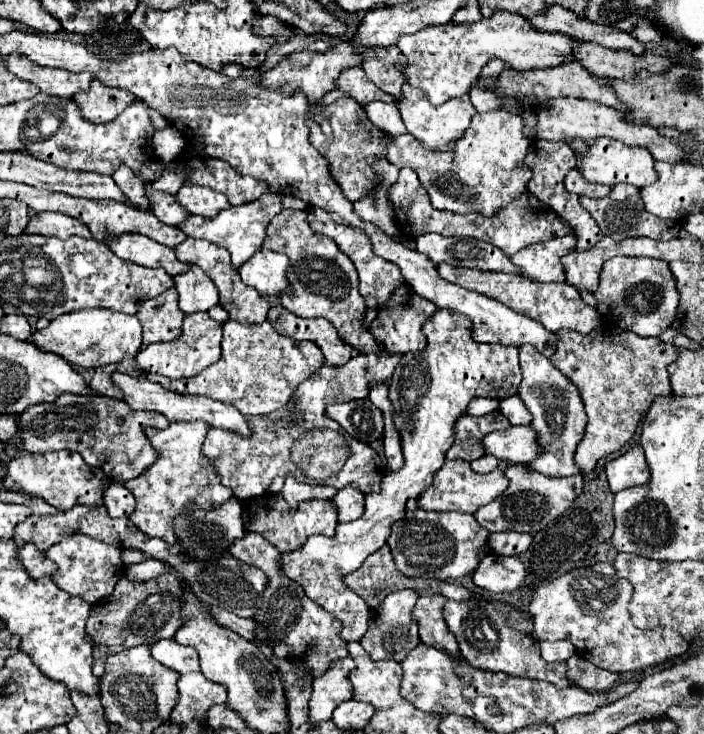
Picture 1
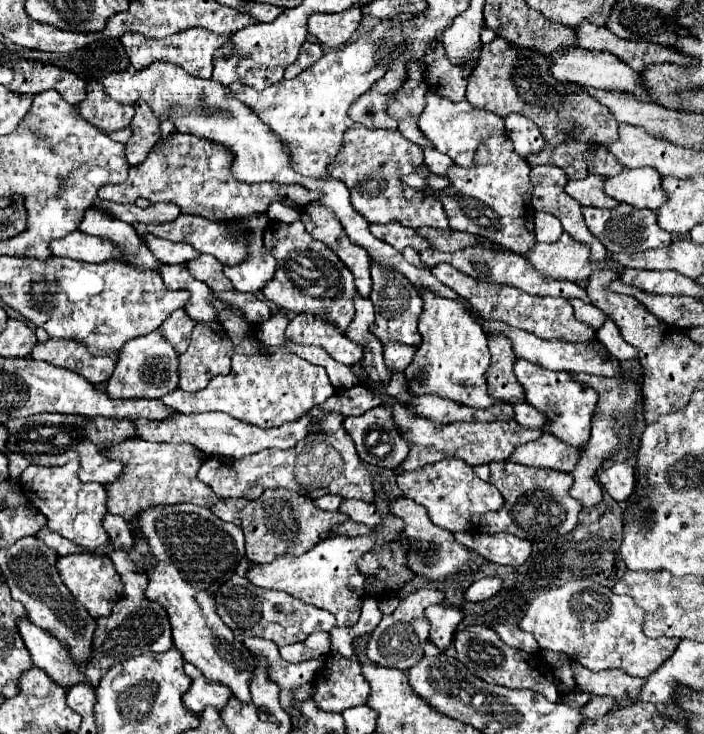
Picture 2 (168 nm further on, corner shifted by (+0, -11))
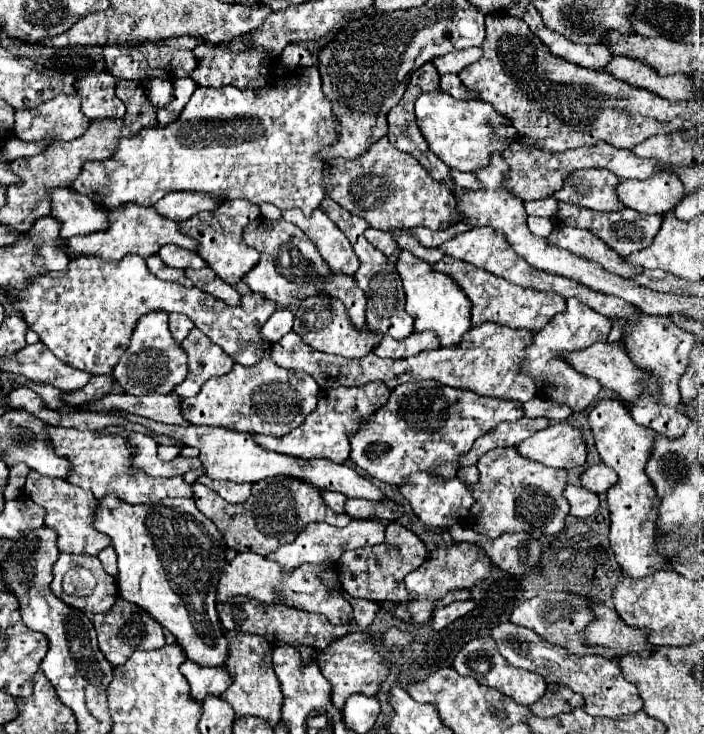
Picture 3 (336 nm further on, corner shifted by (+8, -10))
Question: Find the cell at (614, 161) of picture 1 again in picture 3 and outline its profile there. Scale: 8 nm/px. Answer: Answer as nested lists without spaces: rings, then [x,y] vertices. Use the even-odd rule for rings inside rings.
[[[656,172],[646,180],[622,180],[616,186],[620,202],[642,214],[666,214],[672,210],[680,196],[684,196],[684,186],[672,172]]]

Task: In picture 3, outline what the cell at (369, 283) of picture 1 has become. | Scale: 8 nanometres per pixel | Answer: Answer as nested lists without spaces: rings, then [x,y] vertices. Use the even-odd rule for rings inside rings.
[[[290,208],[282,212],[282,218],[296,224],[316,244],[322,258],[334,272],[354,276],[360,266],[360,260],[356,258],[342,230],[320,208],[316,208],[310,216],[304,216],[300,210]]]

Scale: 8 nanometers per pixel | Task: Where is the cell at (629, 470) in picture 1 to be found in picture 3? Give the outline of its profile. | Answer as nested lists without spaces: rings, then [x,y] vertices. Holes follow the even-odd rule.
[[[596,464],[596,466],[590,466],[582,476],[580,476],[580,482],[584,488],[596,492],[596,494],[602,494],[606,492],[608,488],[612,488],[618,480],[618,474],[612,472],[608,466],[604,464]]]

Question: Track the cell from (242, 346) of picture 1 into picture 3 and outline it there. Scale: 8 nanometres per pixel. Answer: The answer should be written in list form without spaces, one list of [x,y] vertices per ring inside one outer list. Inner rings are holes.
[[[264,358],[264,362],[258,362],[256,366],[234,364],[228,374],[210,378],[196,396],[182,398],[180,406],[182,416],[190,424],[210,424],[236,432],[284,436],[292,428],[300,426],[316,408],[318,394],[320,386],[310,374],[280,368],[276,362],[272,362],[272,358]]]

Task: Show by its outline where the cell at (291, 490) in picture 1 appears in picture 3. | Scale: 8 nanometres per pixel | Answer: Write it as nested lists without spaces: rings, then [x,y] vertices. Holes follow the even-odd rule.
[[[322,492],[322,500],[324,500],[324,504],[328,506],[328,508],[332,508],[334,512],[344,512],[344,500],[346,500],[346,496],[344,494],[340,494],[340,492]]]

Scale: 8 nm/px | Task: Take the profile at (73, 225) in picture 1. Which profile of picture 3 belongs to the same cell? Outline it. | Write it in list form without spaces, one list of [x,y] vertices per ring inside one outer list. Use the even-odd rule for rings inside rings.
[[[126,204],[126,206],[120,206],[120,208],[108,210],[108,218],[110,218],[110,228],[108,230],[68,238],[66,240],[68,252],[74,258],[96,256],[96,258],[102,258],[106,262],[118,262],[126,254],[138,254],[142,258],[148,258],[148,256],[156,254],[158,248],[164,246],[164,244],[176,244],[180,248],[188,248],[188,250],[194,250],[194,252],[198,250],[198,242],[194,238],[188,238],[186,234],[182,234],[178,222],[160,216],[154,208],[146,208],[146,206],[140,206],[140,204]]]

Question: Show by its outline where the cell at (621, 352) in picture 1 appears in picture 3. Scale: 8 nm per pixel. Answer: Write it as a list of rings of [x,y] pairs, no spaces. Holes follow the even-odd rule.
[[[566,484],[564,498],[570,502],[570,514],[576,518],[586,518],[598,510],[598,496],[582,486]]]

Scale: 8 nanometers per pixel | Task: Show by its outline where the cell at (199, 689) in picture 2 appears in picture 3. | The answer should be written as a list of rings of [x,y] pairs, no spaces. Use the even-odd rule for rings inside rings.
[[[190,660],[180,666],[180,672],[190,684],[190,696],[202,702],[206,696],[220,696],[230,686],[230,674],[224,668],[202,668]]]

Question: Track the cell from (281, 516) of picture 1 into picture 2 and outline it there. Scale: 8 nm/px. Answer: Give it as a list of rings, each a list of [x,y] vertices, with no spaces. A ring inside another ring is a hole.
[[[268,489],[256,501],[220,499],[212,509],[220,519],[238,525],[246,537],[246,559],[252,563],[268,563],[276,555],[300,555],[300,549],[312,549],[322,537],[332,535],[332,527],[348,517],[340,511],[330,513],[318,509],[314,499],[288,489]],[[258,513],[266,513],[258,517]]]

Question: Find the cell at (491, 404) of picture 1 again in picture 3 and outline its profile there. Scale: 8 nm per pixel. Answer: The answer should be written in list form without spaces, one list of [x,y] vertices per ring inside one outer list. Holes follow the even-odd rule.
[[[436,380],[400,384],[376,414],[360,420],[360,428],[348,436],[352,446],[350,460],[386,484],[402,484],[416,470],[434,470],[440,478],[450,478],[456,474],[458,456],[470,450],[478,436],[500,422],[520,418],[520,402],[484,398],[470,390],[442,386]]]

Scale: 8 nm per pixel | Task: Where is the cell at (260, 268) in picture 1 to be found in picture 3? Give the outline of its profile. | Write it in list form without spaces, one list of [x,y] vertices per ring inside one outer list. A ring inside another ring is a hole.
[[[232,200],[232,202],[220,204],[220,208],[216,208],[212,212],[194,214],[192,218],[180,222],[180,228],[182,228],[184,234],[188,234],[188,236],[192,236],[192,238],[196,238],[200,242],[200,248],[198,248],[200,258],[204,258],[204,262],[208,262],[208,266],[224,282],[228,282],[228,284],[234,286],[260,260],[260,252],[258,250],[252,250],[242,240],[244,226],[248,226],[248,222],[254,222],[256,218],[260,218],[260,210],[258,210],[256,204],[250,204],[250,202],[244,202],[244,200]]]

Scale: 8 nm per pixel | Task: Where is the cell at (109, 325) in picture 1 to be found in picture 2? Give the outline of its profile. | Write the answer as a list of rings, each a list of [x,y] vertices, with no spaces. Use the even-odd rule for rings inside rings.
[[[48,339],[44,343],[36,343],[28,357],[78,373],[92,385],[108,381],[118,359],[118,355],[114,357],[88,355],[88,349],[82,347],[82,343],[70,339]]]

